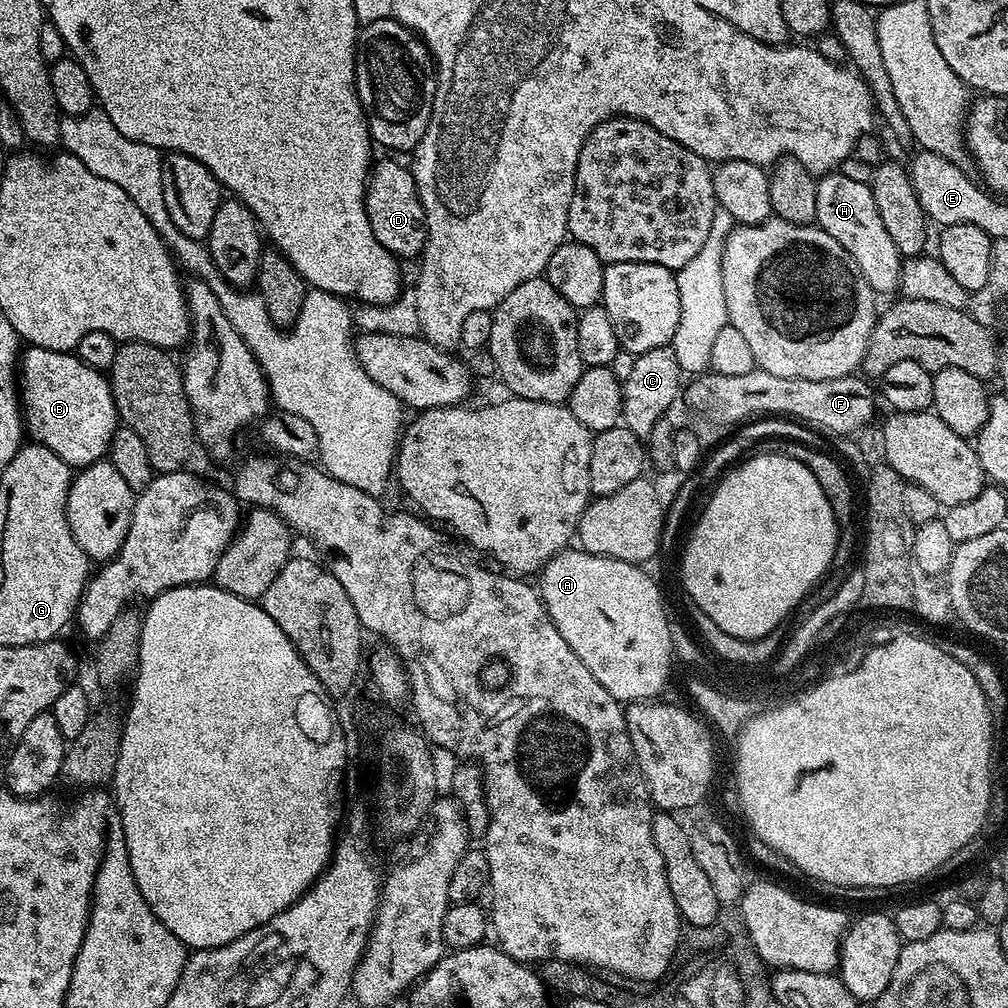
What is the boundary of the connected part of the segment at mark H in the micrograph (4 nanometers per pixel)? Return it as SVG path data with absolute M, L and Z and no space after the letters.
M833 170L817 179L818 204L815 223L826 234L830 234L830 238L834 238L838 246L845 248L850 258L854 258L873 293L895 293L900 287L902 263L898 246L894 246L890 234L886 234L886 226L882 226L882 217L878 214L878 206L874 206L871 187L865 181L863 184L852 176L843 176L842 173L843 171Z

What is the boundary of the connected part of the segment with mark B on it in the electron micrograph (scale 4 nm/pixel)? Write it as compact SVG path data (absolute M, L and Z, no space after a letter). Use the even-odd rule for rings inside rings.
M29 347L18 364L18 395L27 435L46 450L54 450L69 468L89 468L107 457L118 417L105 373L86 366L72 352Z

